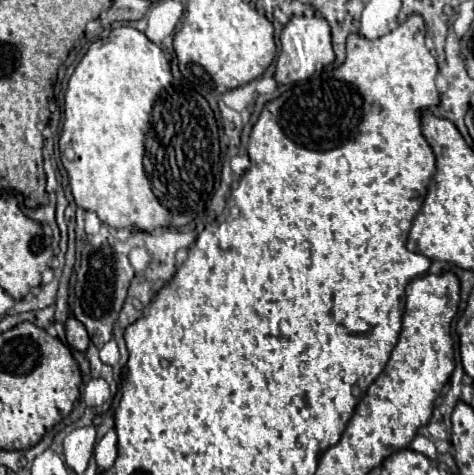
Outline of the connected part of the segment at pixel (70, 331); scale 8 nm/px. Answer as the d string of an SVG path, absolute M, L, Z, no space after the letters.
M72 316L66 320L66 340L78 352L86 352L88 342L90 342L86 328L76 318L72 318Z

